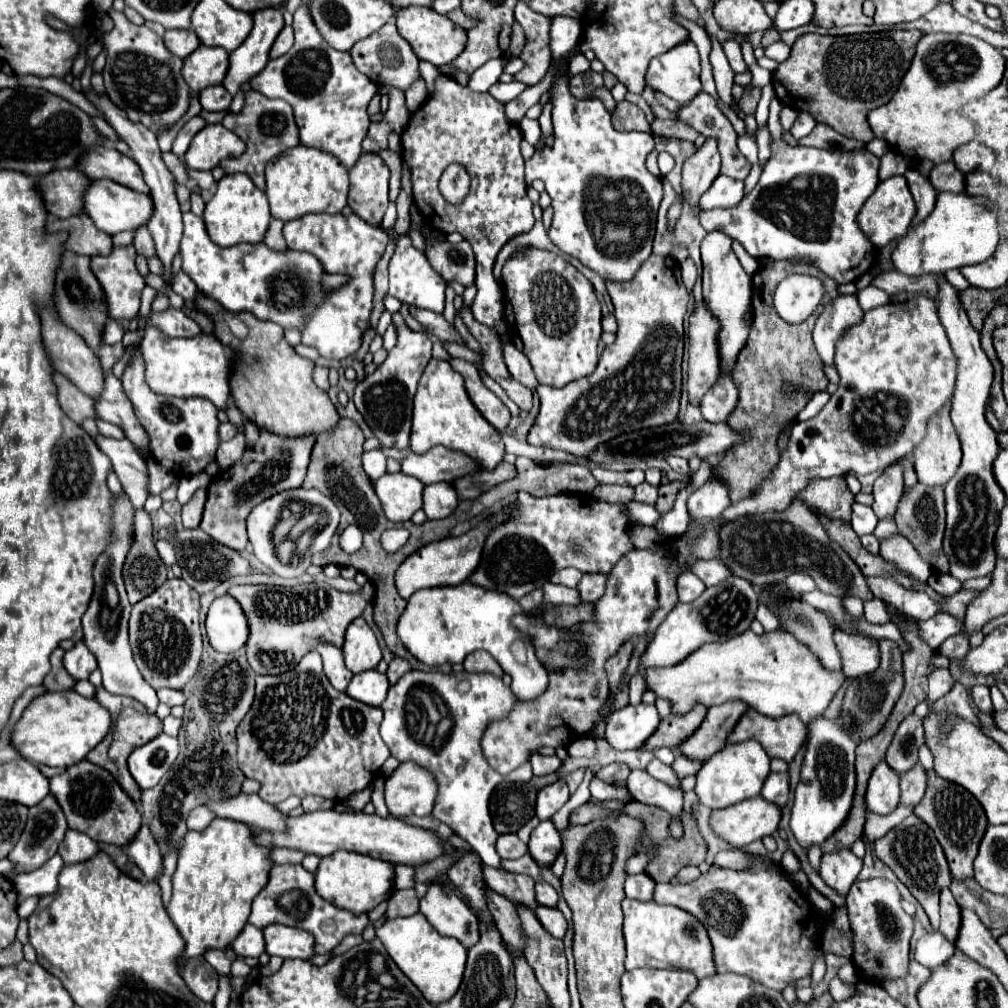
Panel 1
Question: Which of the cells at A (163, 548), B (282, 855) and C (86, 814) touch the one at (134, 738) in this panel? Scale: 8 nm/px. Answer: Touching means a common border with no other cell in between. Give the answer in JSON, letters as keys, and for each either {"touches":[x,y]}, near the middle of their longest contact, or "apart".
{"A":"apart","B":"apart","C":{"touches":[114,779]}}

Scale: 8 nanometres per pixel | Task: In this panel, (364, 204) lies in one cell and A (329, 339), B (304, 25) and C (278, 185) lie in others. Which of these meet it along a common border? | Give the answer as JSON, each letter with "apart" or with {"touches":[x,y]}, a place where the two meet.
{"A":{"touches":[366,221]},"B":{"touches":[355,161]},"C":{"touches":[349,185]}}

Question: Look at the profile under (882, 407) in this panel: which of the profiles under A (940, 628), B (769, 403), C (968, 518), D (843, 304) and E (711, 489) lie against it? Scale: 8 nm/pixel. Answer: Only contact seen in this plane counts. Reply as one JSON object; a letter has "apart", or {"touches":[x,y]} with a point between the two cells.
{"A":"apart","B":{"touches":[759,483]},"C":{"touches":[950,345]},"D":{"touches":[841,336]},"E":{"touches":[722,512]}}

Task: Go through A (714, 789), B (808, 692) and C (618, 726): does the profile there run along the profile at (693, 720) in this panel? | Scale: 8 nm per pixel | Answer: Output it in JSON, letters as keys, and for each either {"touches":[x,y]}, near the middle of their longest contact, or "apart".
{"A":"apart","B":{"touches":[690,710]},"C":{"touches":[651,735]}}

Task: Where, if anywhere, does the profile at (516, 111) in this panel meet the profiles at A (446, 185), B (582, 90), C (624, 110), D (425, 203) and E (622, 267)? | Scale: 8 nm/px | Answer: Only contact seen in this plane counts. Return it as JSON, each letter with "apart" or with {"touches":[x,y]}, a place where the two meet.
{"A":"apart","B":"apart","C":"apart","D":{"touches":[506,117]},"E":{"touches":[551,80]}}

